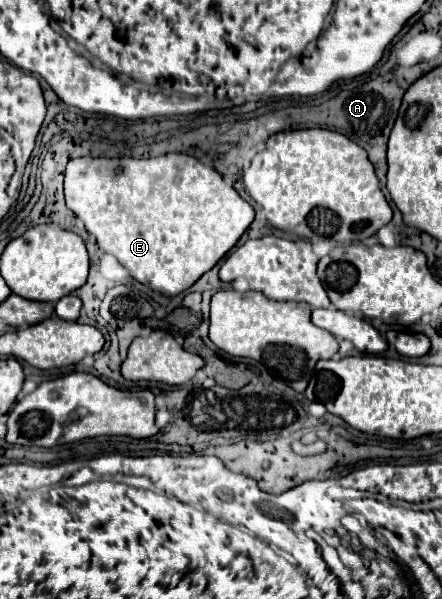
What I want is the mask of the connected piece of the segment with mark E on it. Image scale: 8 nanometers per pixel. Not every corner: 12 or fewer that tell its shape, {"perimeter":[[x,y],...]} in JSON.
{"perimeter":[[188,154],[74,158],[68,208],[176,296],[254,208]]}

